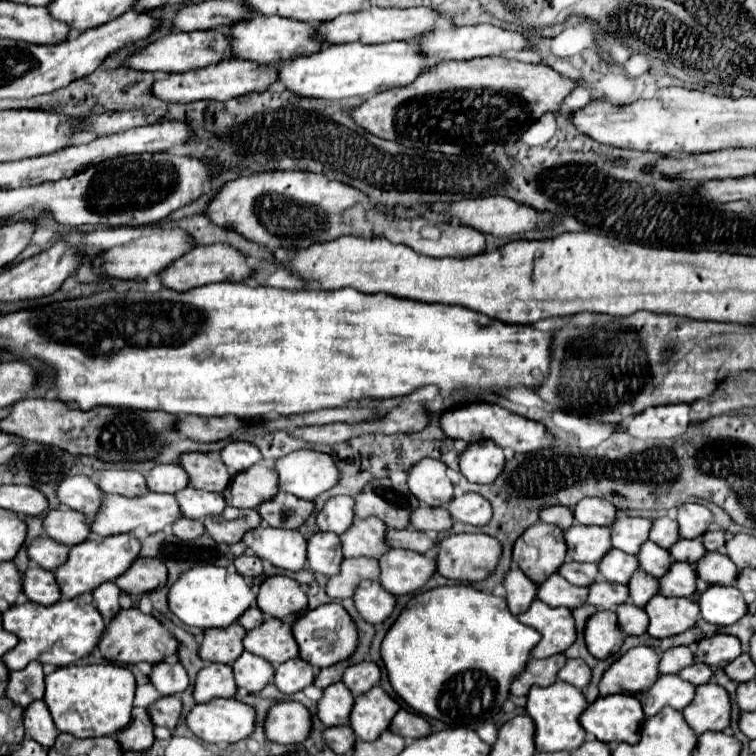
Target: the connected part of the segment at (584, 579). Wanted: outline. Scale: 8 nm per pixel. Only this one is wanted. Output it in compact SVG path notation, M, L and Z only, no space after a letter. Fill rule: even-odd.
M566 561L558 569L558 573L570 581L572 585L578 587L588 587L592 581L598 579L598 565L596 563L576 563L576 561Z

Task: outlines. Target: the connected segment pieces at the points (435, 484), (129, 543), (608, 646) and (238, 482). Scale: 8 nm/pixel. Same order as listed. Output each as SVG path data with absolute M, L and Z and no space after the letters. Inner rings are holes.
M422 459L408 471L410 493L432 507L446 505L452 499L452 481L446 477L446 465L436 459Z
M110 535L110 537L88 537L86 541L74 545L68 553L66 563L62 563L56 571L56 583L60 587L60 593L64 599L78 597L82 593L88 593L96 589L96 585L104 581L114 581L118 575L122 575L138 557L140 543L134 535Z
M600 611L588 617L584 625L584 641L586 641L588 651L596 659L606 659L614 655L624 643L624 633L620 631L616 623L616 613Z
M258 463L246 471L236 473L222 495L226 499L226 505L248 509L260 505L262 501L268 501L276 493L278 493L278 477L274 469L266 467L264 463Z

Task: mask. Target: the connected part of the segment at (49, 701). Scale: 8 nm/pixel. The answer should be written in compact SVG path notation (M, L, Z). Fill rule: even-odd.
M114 663L106 665L68 665L60 667L54 673L46 675L46 695L44 701L50 709L50 715L54 719L54 725L64 731L72 733L74 737L106 737L106 735L116 735L120 729L124 729L130 721L130 711L132 711L132 701L134 701L134 675L130 669Z

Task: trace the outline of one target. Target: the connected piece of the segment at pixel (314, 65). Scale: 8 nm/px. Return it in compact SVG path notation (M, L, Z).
M392 41L382 45L364 43L342 43L322 47L318 53L304 57L282 59L276 65L276 83L282 83L286 91L300 97L322 97L322 99L344 99L344 97L372 97L394 85L408 85L424 71L426 63L416 43Z

